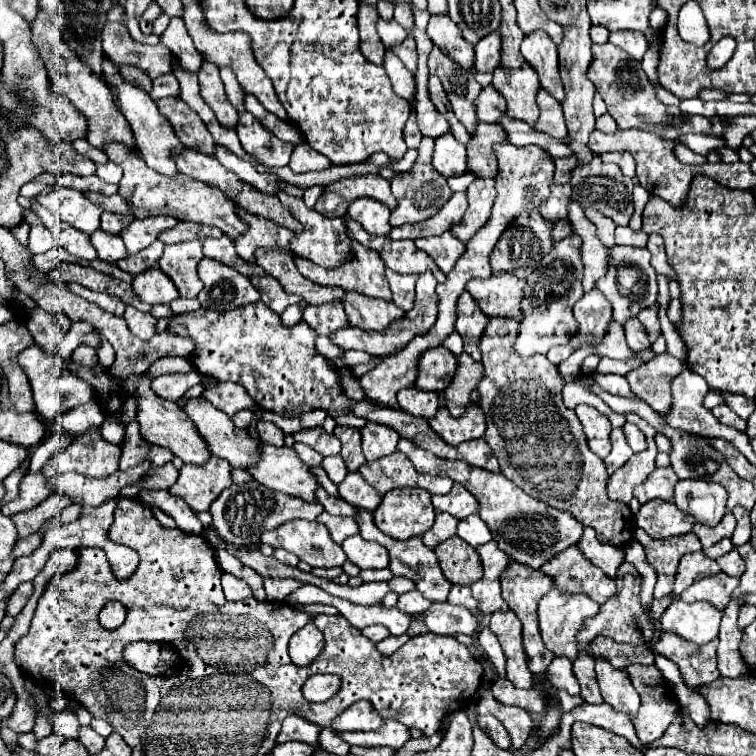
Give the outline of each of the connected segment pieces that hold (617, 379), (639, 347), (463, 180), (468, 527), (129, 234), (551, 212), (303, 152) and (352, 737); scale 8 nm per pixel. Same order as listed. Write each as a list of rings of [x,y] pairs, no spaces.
[[[608,374],[608,376],[594,376],[594,380],[596,380],[596,384],[600,384],[610,394],[624,396],[624,398],[630,398],[630,400],[638,400],[638,396],[630,390],[630,384],[628,384],[628,380],[624,376]]]
[[[630,318],[624,324],[624,332],[626,332],[626,342],[634,352],[642,352],[642,350],[650,350],[652,348],[648,332],[646,332],[646,328],[642,326],[642,322],[638,318]]]
[[[468,172],[468,174],[462,174],[462,176],[458,176],[458,178],[450,178],[448,180],[448,186],[452,188],[452,192],[466,192],[466,188],[474,182],[474,174],[472,172]]]
[[[472,514],[464,520],[460,520],[460,526],[458,526],[458,536],[462,540],[466,540],[470,546],[480,546],[480,544],[486,544],[492,540],[492,532],[488,528],[488,524],[478,516],[478,514]]]
[[[148,216],[148,218],[136,218],[130,226],[126,226],[126,230],[120,232],[128,254],[136,254],[140,250],[144,250],[144,246],[150,246],[154,240],[158,240],[158,234],[174,228],[178,222],[176,218],[168,218],[168,216]]]
[[[552,184],[550,192],[550,198],[544,202],[544,206],[540,206],[540,214],[550,222],[568,220],[568,204],[572,192],[570,184]]]
[[[306,142],[298,144],[292,152],[290,164],[288,164],[294,172],[308,172],[308,170],[326,170],[330,166],[330,160],[326,156],[322,156],[320,152],[316,152],[314,148],[310,148]]]
[[[384,720],[384,726],[380,730],[370,730],[370,732],[340,732],[340,736],[348,744],[356,746],[388,746],[388,748],[402,748],[408,740],[408,728],[396,720]]]

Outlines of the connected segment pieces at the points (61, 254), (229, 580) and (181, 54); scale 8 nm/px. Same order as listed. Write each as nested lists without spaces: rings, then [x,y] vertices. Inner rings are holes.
[[[50,248],[44,254],[36,254],[32,260],[34,260],[34,266],[46,274],[50,274],[60,262],[74,262],[74,258],[66,250],[60,250],[60,248]]]
[[[224,574],[222,576],[222,588],[224,588],[224,596],[226,600],[232,600],[232,602],[238,602],[238,600],[246,600],[250,598],[250,588],[244,580],[232,576],[232,574]]]
[[[172,18],[166,32],[162,34],[162,44],[168,46],[172,50],[172,54],[180,60],[180,64],[188,70],[198,70],[200,68],[200,54],[196,54],[194,42],[190,38],[190,34],[186,32],[184,20],[182,18]]]

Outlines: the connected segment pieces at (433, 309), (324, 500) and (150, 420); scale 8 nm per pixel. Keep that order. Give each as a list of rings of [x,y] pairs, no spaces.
[[[430,272],[420,274],[418,282],[416,282],[416,302],[414,308],[410,312],[404,314],[404,318],[400,318],[400,322],[394,322],[392,326],[388,326],[388,330],[382,330],[380,334],[364,334],[364,330],[356,330],[356,328],[344,328],[340,330],[340,334],[336,334],[336,338],[330,338],[334,344],[338,344],[342,350],[364,350],[368,354],[374,356],[390,356],[400,352],[404,346],[408,346],[408,342],[416,336],[416,334],[424,334],[426,330],[432,328],[432,324],[436,322],[436,314],[438,314],[438,294],[436,294],[436,278]]]
[[[324,488],[318,490],[318,498],[320,498],[320,504],[324,506],[326,512],[330,512],[330,514],[334,514],[334,516],[350,516],[350,518],[356,520],[358,510],[360,510],[358,506],[350,506],[350,504],[346,504],[344,500],[340,500],[338,496],[330,496]]]
[[[140,382],[138,390],[136,390],[136,400],[138,400],[138,412],[136,412],[136,420],[140,424],[140,434],[152,442],[158,444],[162,448],[168,448],[174,456],[178,456],[184,464],[196,464],[202,466],[212,458],[212,452],[208,448],[208,444],[204,442],[204,438],[200,436],[198,428],[194,426],[194,422],[190,420],[190,416],[180,410],[174,402],[162,400],[160,396],[156,396],[150,390],[150,382]]]

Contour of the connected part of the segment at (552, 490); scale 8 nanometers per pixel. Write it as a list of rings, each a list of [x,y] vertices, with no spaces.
[[[490,320],[480,338],[484,378],[478,386],[478,402],[488,422],[486,444],[494,450],[502,474],[528,496],[570,512],[584,526],[592,526],[600,542],[614,546],[626,544],[634,536],[634,514],[624,502],[608,500],[606,466],[588,448],[586,434],[574,410],[562,402],[564,376],[542,354],[520,358],[514,350],[516,336],[518,322]]]

